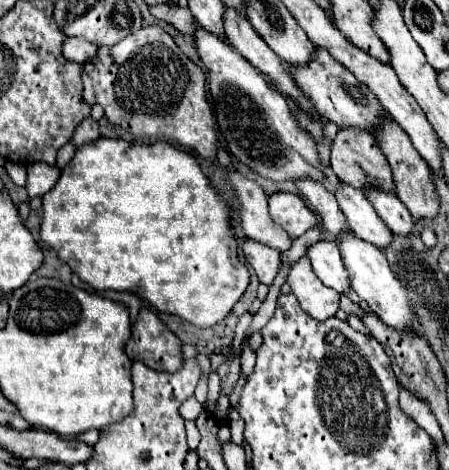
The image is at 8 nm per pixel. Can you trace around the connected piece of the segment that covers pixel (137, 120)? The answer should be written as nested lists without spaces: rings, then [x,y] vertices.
[[[159,25],[141,27],[117,45],[99,47],[97,57],[83,67],[83,99],[89,105],[99,103],[111,123],[135,135],[193,147],[201,157],[215,161],[217,135],[205,97],[205,73]]]

